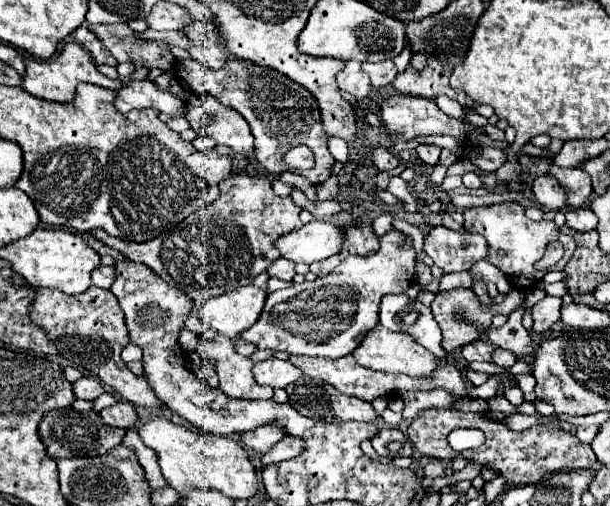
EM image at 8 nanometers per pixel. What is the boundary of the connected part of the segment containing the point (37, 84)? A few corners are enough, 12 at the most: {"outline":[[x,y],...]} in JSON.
{"outline":[[75,42],[57,58],[25,58],[31,96],[71,102],[79,82],[119,90]]}

